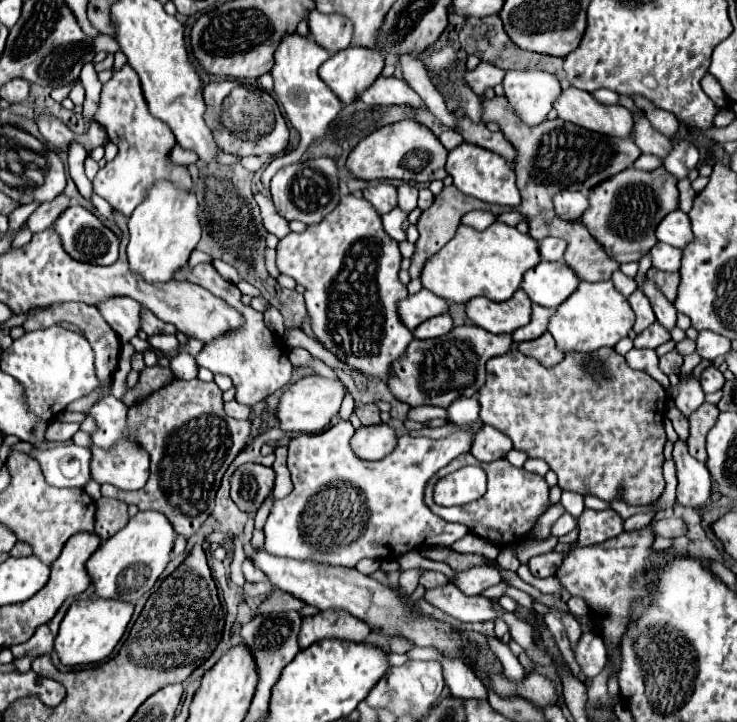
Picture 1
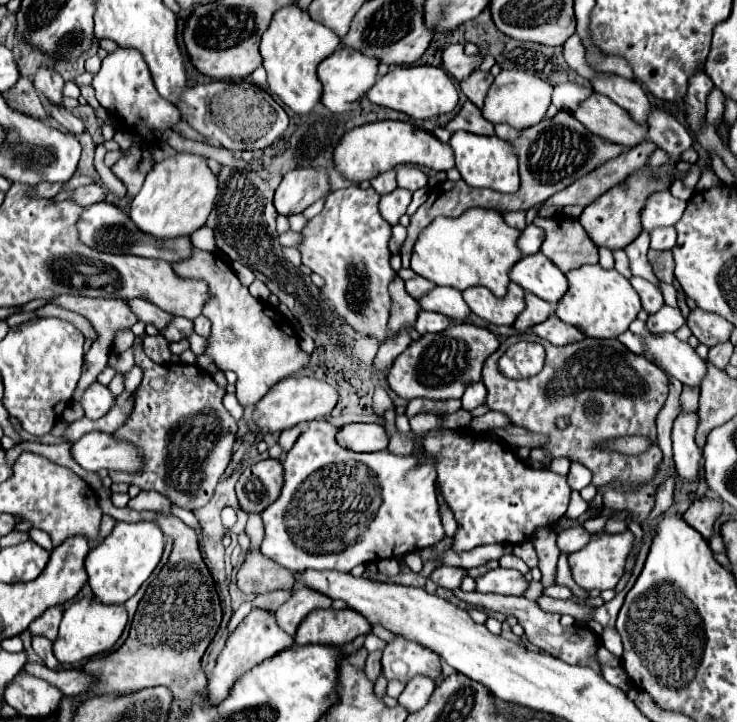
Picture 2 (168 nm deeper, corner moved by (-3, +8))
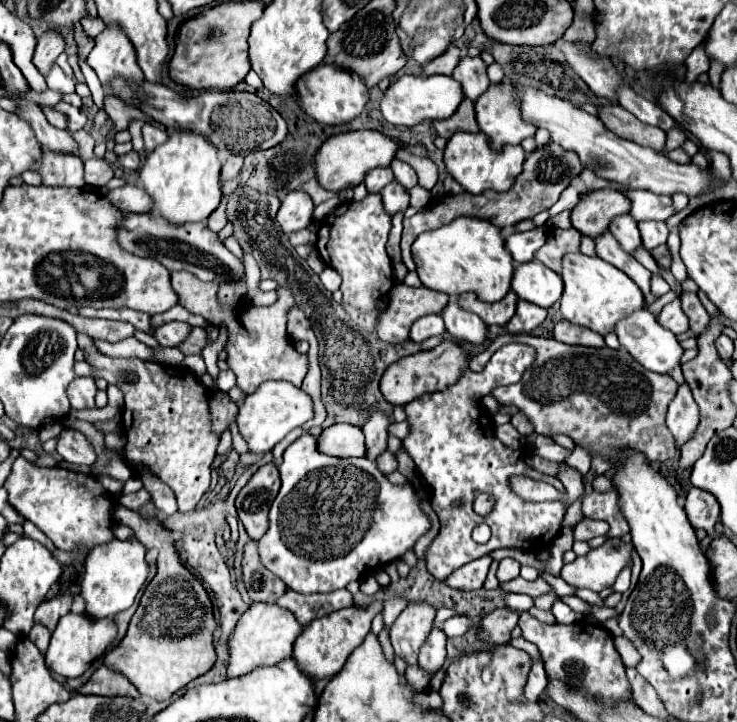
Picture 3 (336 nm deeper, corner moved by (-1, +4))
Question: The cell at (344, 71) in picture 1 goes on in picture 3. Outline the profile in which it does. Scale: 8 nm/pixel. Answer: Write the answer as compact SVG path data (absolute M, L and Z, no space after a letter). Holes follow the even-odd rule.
M319 65L311 73L305 73L305 77L301 77L301 81L297 83L297 93L301 107L315 121L325 125L343 125L361 115L365 103L369 101L371 87L367 87L363 79L355 77L355 73L339 69L339 65Z

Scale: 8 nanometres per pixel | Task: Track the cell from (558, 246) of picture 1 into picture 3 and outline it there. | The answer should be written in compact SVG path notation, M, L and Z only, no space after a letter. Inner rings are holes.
M535 227L531 231L523 233L511 233L505 241L507 249L511 251L513 259L517 263L527 263L533 259L533 253L545 243L547 239L547 229L545 227Z

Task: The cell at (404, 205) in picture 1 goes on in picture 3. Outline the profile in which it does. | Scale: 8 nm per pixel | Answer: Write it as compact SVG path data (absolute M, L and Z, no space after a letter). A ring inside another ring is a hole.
M395 159L395 161L391 163L391 169L393 169L393 173L395 173L395 179L397 179L405 189L413 189L413 187L417 185L417 173L415 173L415 169L409 167L407 163Z

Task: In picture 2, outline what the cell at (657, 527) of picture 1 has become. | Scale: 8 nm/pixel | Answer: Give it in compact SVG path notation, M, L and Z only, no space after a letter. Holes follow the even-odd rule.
M701 497L691 503L691 507L683 513L683 519L697 529L705 539L713 535L713 523L721 515L721 503L711 497Z

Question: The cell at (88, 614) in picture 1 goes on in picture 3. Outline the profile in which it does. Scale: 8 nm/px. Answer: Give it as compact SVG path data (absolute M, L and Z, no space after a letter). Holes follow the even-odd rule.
M67 613L65 617L59 619L57 629L51 635L47 653L45 653L45 663L49 669L63 677L79 677L83 675L89 665L99 659L101 655L107 653L107 649L113 645L113 639L117 637L117 623L107 617L107 619L91 619L87 615L75 615Z

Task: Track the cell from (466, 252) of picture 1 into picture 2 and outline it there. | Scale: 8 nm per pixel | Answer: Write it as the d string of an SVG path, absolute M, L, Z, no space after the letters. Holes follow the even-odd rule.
M469 209L459 217L437 217L425 227L413 247L411 269L437 285L465 291L483 285L497 297L505 297L509 285L509 271L521 259L517 249L519 231L509 227L493 209Z

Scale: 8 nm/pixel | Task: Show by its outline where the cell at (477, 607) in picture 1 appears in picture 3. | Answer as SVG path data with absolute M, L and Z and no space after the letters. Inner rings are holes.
M521 613L519 627L523 629L523 637L537 645L545 661L547 675L559 677L567 685L581 687L587 693L595 693L611 703L617 699L631 699L631 685L625 677L625 665L621 663L621 657L613 645L613 635L605 627L587 621L575 625L545 625L531 613Z

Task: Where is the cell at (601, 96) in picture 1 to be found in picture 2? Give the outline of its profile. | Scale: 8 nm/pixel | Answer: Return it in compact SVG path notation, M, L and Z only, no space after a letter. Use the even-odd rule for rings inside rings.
M563 83L563 85L555 85L553 87L553 105L561 111L575 111L579 103L583 103L593 91L585 89L581 85L575 83Z

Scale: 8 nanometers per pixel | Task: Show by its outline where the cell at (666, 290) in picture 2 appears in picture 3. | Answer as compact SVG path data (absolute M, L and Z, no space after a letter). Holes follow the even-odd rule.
M643 245L635 251L635 259L639 261L646 269L648 269L652 274L659 274L660 268L656 261L653 259L649 251L647 251Z

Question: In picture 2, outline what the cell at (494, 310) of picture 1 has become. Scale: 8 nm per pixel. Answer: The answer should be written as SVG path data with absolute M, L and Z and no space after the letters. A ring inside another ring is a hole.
M509 283L509 293L501 299L487 287L469 287L463 291L463 297L475 315L493 325L513 325L525 307L525 291L515 283Z

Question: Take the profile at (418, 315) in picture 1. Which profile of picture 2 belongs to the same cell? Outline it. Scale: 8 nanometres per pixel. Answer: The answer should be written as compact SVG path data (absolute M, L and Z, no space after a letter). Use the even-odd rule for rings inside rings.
M435 287L429 295L421 297L421 309L435 311L435 313L445 313L451 321L465 321L471 313L469 305L461 297L459 289L453 287Z

